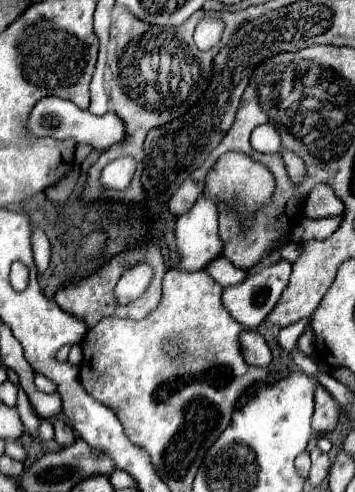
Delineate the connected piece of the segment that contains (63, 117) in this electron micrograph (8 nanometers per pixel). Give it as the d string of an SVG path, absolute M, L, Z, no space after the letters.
M44 97L34 107L34 111L30 113L30 119L28 119L28 131L36 133L40 137L50 135L50 137L56 137L56 139L74 139L76 143L88 143L98 151L104 151L104 149L124 141L124 137L126 137L124 121L116 113L110 111L102 117L96 117L90 111L78 109L72 101L66 101L66 99L60 99L60 97Z

